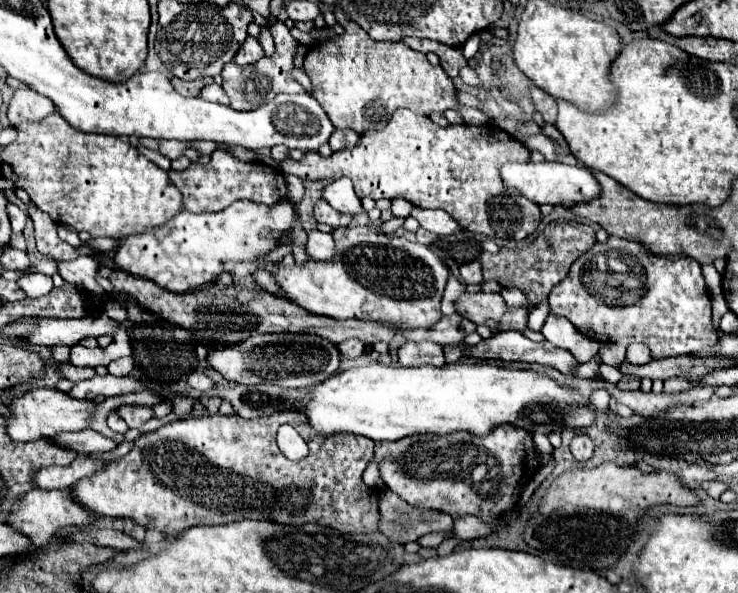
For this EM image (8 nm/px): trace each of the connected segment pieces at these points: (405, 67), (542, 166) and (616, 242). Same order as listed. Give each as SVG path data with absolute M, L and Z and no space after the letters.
M335 9L337 23L345 27L345 33L333 41L319 43L309 49L305 55L305 71L313 83L313 97L323 105L325 113L329 115L331 123L337 129L353 129L357 133L365 133L367 129L381 129L391 113L399 107L409 107L411 111L417 111L421 115L431 115L433 111L447 111L447 109L457 109L461 111L465 123L471 125L483 125L487 123L487 115L481 113L479 109L473 107L461 107L455 97L455 87L449 79L449 75L441 67L433 67L425 53L417 53L409 49L403 41L375 41L371 39L357 23L349 21L341 9Z
M507 163L501 169L501 177L505 185L517 189L527 199L535 201L537 205L563 205L563 207L575 207L579 203L587 203L591 199L597 199L601 195L601 185L595 179L595 175L583 167L583 165L565 165L565 163Z
M609 237L605 243L595 243L581 255L571 265L569 275L549 293L549 305L551 313L567 317L585 337L603 343L619 343L623 347L629 343L643 343L649 347L653 359L709 353L719 339L711 323L711 301L701 275L701 265L691 257L657 257L641 243L621 237Z

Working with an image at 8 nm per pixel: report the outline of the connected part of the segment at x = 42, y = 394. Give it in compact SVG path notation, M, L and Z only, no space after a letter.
M35 389L21 397L15 397L9 403L9 409L13 411L13 417L5 419L9 437L13 437L13 441L37 441L37 439L57 437L59 433L67 433L67 431L75 433L89 429L89 419L93 417L95 403L87 399L75 399L59 389Z

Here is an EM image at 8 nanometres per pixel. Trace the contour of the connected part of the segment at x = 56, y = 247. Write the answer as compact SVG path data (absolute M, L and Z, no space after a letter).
M29 203L27 211L29 211L29 217L35 223L35 241L37 241L39 253L43 253L45 257L51 257L55 261L71 261L71 259L77 259L81 255L93 255L93 251L85 245L75 249L75 247L67 245L65 241L61 241L57 237L55 221L47 213L37 209L37 205Z

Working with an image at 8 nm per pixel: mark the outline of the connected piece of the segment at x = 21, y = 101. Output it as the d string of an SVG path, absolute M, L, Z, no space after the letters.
M19 89L15 91L11 103L9 103L9 121L11 125L19 125L23 121L39 121L47 115L55 113L55 105L51 99L39 95L31 89Z

